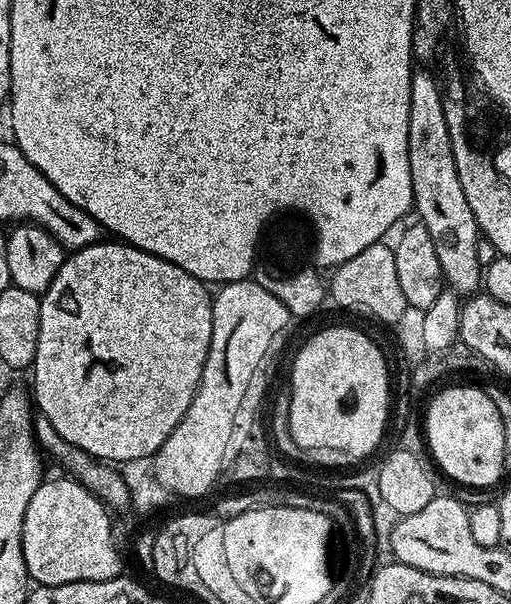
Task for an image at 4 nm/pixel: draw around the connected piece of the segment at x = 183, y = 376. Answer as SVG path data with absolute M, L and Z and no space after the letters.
M104 239L97 245L76 249L70 255L64 256L63 266L59 268L56 277L50 283L47 292L42 294L39 302L41 327L37 335L37 355L33 366L34 404L38 412L43 413L45 419L49 419L49 423L53 423L57 435L81 447L81 451L85 451L90 457L98 457L99 460L108 463L139 461L142 457L154 458L161 443L165 443L165 439L173 435L177 423L181 423L185 411L189 411L189 403L197 391L201 371L205 367L205 359L213 335L213 315L211 314L213 297L210 292L207 294L207 289L208 286L193 275L189 275L189 271L181 271L181 267L118 239Z

